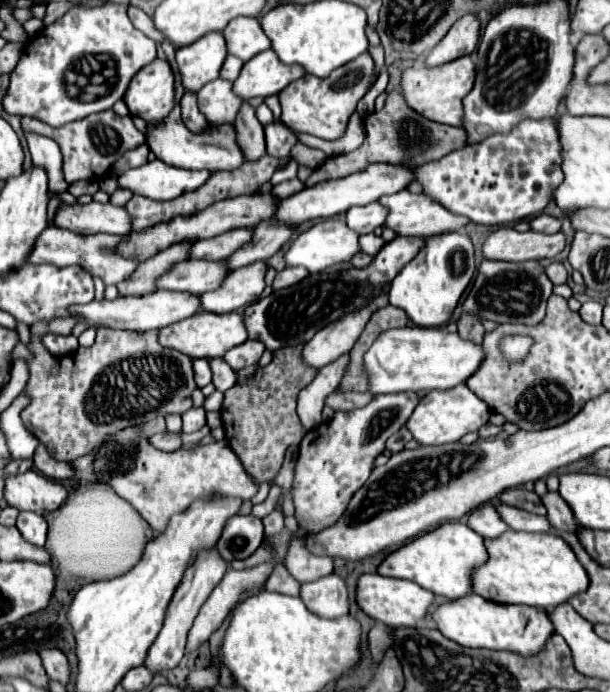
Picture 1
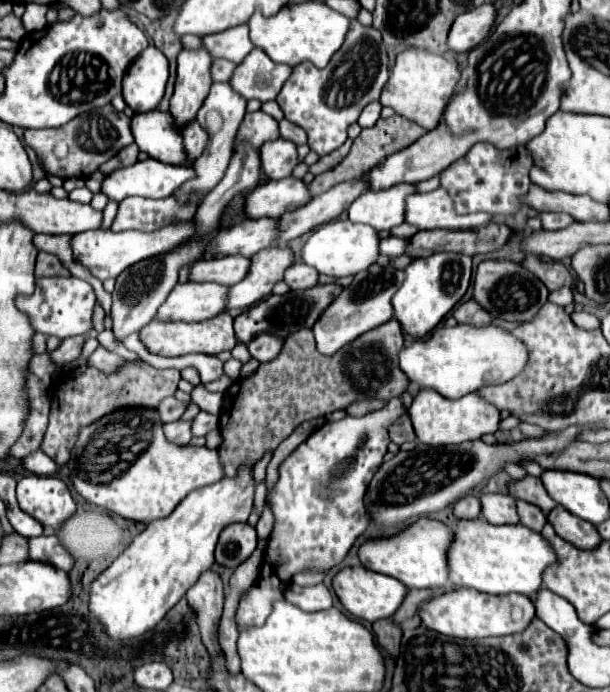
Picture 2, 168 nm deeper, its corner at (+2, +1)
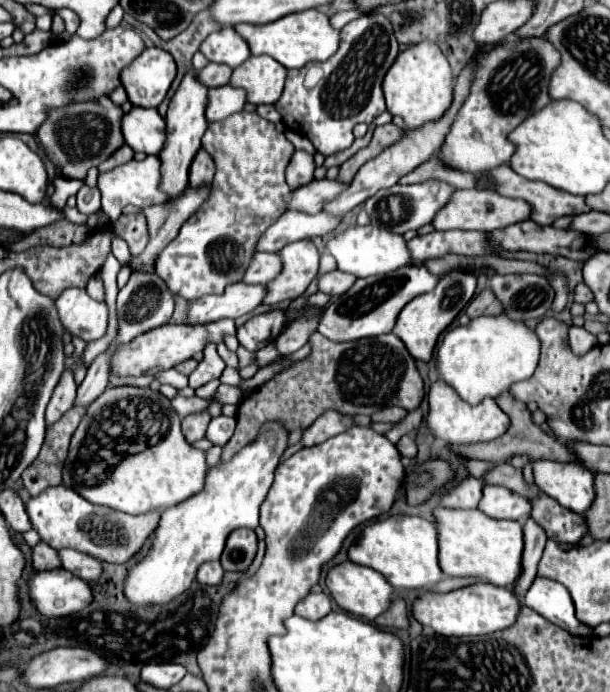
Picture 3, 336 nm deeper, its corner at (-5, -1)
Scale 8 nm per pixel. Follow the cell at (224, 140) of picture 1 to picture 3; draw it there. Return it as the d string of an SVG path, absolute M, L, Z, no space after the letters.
M131 107L121 121L125 143L133 151L143 151L147 155L157 155L165 143L165 121L157 109Z

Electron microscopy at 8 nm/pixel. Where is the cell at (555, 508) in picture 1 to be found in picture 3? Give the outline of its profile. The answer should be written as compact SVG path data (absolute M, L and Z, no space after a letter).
M499 463L497 467L489 469L483 475L483 481L491 483L491 485L503 485L503 487L507 487L511 491L517 491L519 495L529 497L529 499L537 497L537 493L539 493L539 487L537 485L527 487L525 481L523 481L523 473L517 471L517 469L513 469L509 463Z

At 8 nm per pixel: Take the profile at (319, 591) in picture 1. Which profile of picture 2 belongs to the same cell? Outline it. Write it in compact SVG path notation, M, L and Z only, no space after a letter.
M324 583L312 585L312 587L300 587L300 585L290 585L284 593L284 597L300 607L302 611L324 611L332 607L332 593Z

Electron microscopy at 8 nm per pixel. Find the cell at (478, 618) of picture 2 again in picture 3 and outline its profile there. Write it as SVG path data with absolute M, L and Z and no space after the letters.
M475 583L449 593L421 593L413 601L413 617L431 627L435 633L445 637L467 637L467 635L487 635L499 629L507 629L515 623L521 603L515 599L511 589L499 589L497 585Z

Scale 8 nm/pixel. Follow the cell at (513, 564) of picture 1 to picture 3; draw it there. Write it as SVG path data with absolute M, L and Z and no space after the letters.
M433 509L439 533L439 565L447 577L475 577L499 587L513 589L521 573L523 529L517 521L491 519L479 509Z

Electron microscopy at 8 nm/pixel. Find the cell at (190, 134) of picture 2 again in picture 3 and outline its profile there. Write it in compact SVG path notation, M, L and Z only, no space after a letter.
M201 149L191 165L189 171L189 185L209 185L213 181L215 175L215 163L211 161L211 157Z

